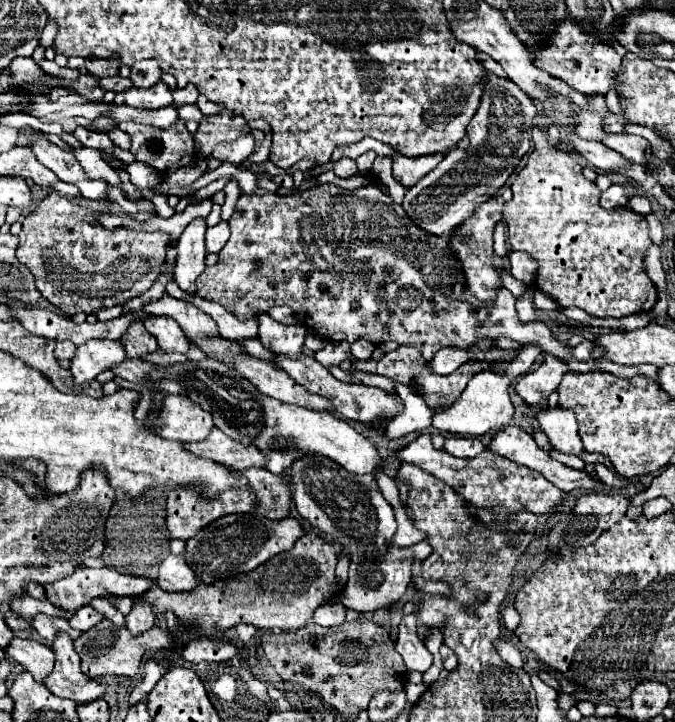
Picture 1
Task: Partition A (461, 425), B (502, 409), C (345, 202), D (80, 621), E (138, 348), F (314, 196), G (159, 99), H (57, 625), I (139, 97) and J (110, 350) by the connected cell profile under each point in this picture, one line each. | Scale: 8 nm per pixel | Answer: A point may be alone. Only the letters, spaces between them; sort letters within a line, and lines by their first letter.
A B
C F
D
E
G I
H
J

